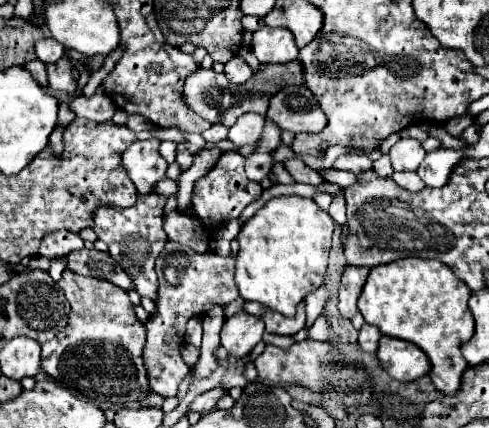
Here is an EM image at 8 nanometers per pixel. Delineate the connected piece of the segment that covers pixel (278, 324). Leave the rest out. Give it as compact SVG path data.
M304 301L300 302L299 306L297 306L297 314L293 318L287 318L283 314L275 312L275 310L267 310L265 306L261 306L261 310L257 314L265 322L267 332L293 336L293 334L297 334L305 326L305 305Z

